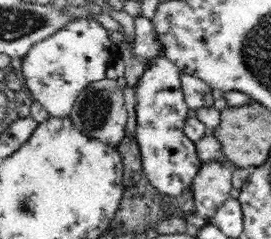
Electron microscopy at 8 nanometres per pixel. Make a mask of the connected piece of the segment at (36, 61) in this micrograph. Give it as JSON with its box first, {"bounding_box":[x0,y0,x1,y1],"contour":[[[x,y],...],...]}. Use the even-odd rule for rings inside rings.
{"bounding_box":[19,19,118,118],"contour":[[[77,19],[51,33],[49,37],[33,43],[27,55],[20,58],[19,71],[22,72],[25,85],[48,115],[67,118],[79,93],[91,82],[106,78],[107,68],[118,57],[107,34],[108,30],[96,19]]]}

